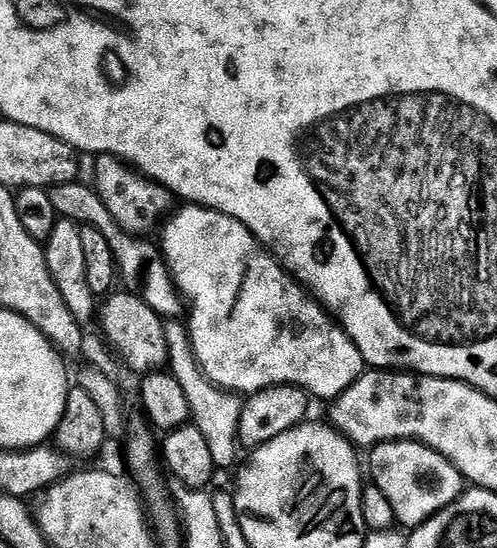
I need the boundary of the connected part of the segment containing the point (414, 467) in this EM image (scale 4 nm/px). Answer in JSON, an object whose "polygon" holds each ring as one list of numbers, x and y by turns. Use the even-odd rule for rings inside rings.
{"polygon":[[381,442,379,446,373,447,369,451,370,454,370,470,368,466,368,474,372,477,372,485,378,488,384,496,388,498,390,504,392,504,392,512,394,513,394,521,399,527,402,528,413,528,422,525,426,522,433,514,437,514,439,510,443,510,450,502,455,502,459,494,463,493,464,490,464,479,459,470,451,464,447,458,440,456,440,452,436,452,432,448,428,448,422,442]]}

